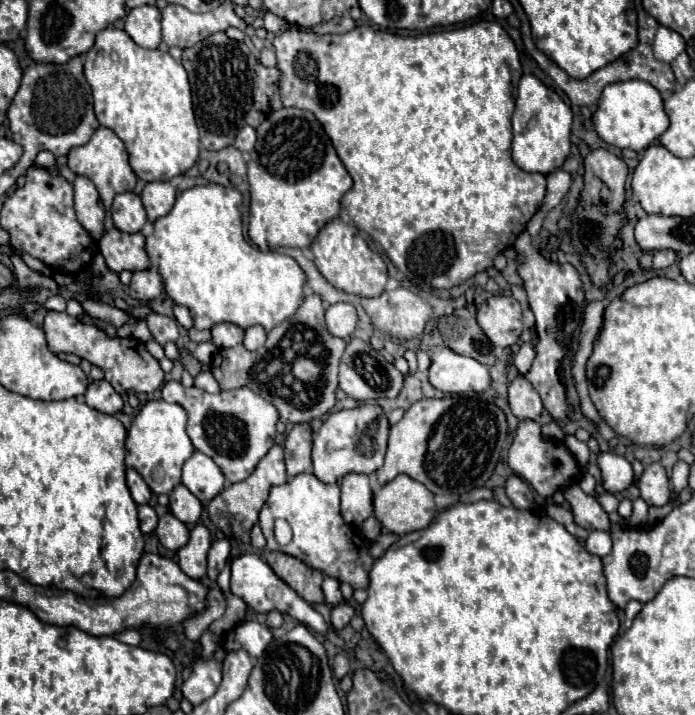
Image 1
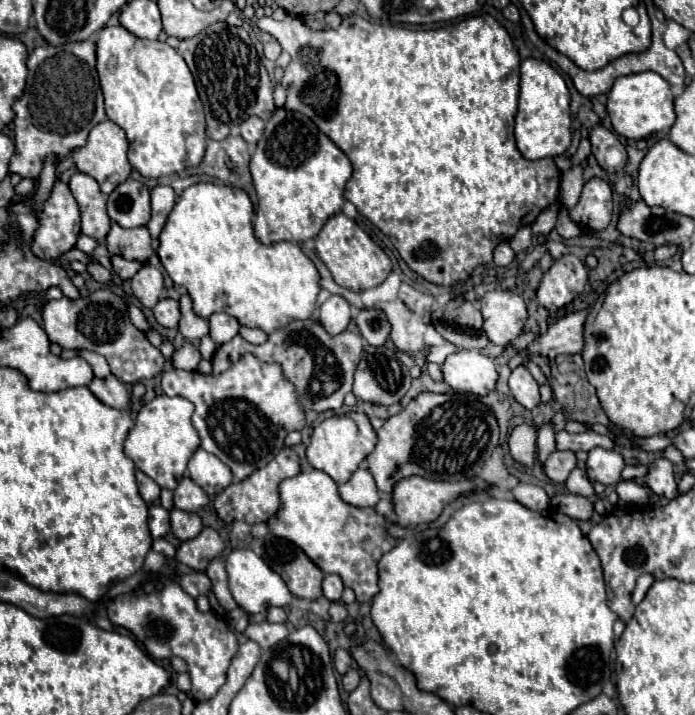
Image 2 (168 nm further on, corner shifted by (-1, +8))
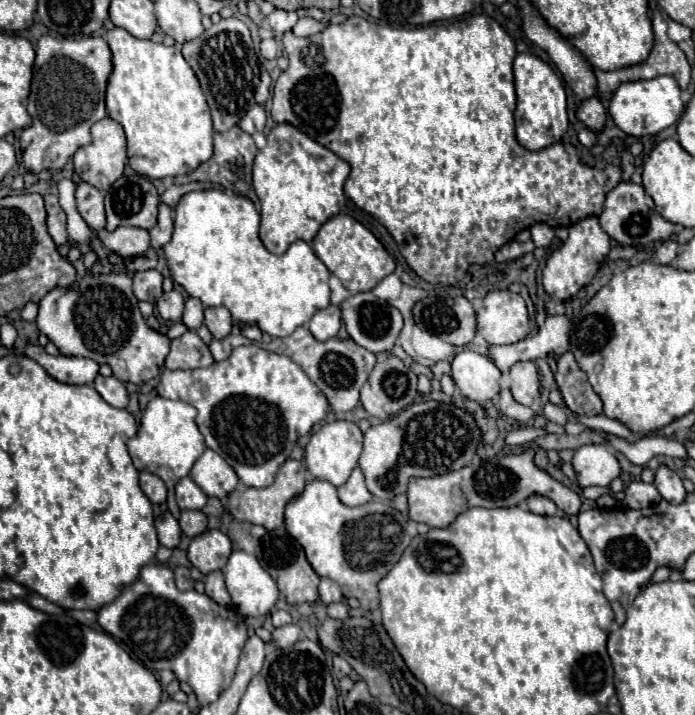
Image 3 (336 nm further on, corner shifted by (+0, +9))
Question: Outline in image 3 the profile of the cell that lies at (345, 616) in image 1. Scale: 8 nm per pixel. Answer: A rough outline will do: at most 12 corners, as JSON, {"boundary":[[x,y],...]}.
{"boundary":[[330,603],[328,617],[348,619],[346,603]]}

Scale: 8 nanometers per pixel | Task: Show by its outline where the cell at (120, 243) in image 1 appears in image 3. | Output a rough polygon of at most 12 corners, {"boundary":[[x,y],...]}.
{"boundary":[[140,227],[102,229],[104,247],[124,259],[150,249],[150,235]]}

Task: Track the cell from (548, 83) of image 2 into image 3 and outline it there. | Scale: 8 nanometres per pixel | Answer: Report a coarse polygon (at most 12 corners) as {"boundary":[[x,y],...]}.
{"boundary":[[532,53],[514,59],[516,137],[528,151],[568,129],[566,91]]}

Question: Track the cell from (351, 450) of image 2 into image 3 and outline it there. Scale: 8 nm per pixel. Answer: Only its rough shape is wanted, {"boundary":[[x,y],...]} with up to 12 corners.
{"boundary":[[322,425],[306,445],[312,477],[342,485],[358,465],[362,431]]}

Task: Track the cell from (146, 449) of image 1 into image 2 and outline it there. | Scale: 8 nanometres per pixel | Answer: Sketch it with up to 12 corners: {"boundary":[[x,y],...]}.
{"boundary":[[161,394],[125,440],[135,468],[173,490],[199,448],[189,400]]}

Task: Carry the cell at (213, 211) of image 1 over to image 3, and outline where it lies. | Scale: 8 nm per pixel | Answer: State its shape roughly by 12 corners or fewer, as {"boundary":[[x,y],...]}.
{"boundary":[[190,191],[172,279],[284,337],[328,307],[304,241],[272,255],[248,197]]}

